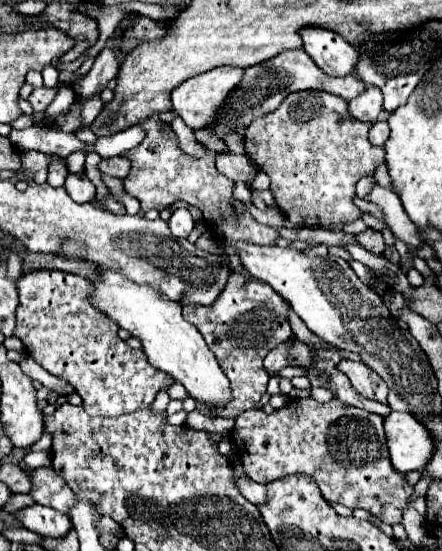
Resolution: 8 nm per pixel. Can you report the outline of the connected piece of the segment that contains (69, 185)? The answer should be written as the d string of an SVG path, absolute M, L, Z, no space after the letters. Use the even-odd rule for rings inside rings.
M68 174L64 184L68 196L72 196L74 202L92 202L96 196L94 184L86 178L86 174Z

